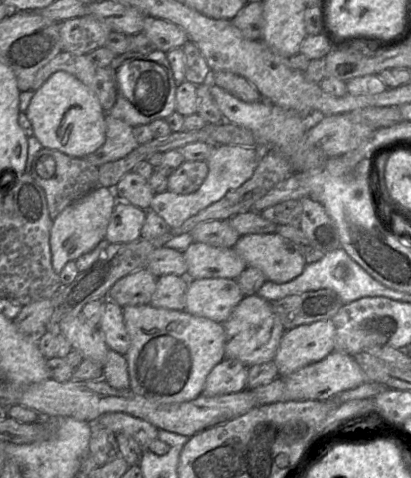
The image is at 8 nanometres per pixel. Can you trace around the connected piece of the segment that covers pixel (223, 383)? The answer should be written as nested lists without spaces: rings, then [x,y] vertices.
[[[224,358],[208,374],[203,394],[220,396],[247,389],[248,367],[239,360]]]

